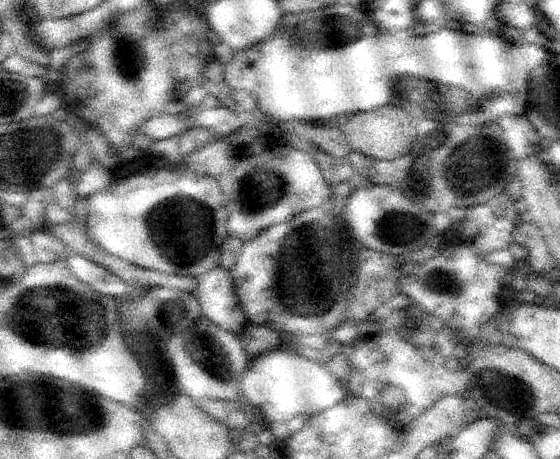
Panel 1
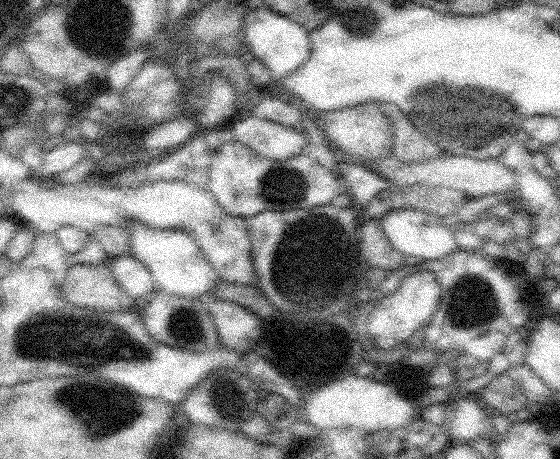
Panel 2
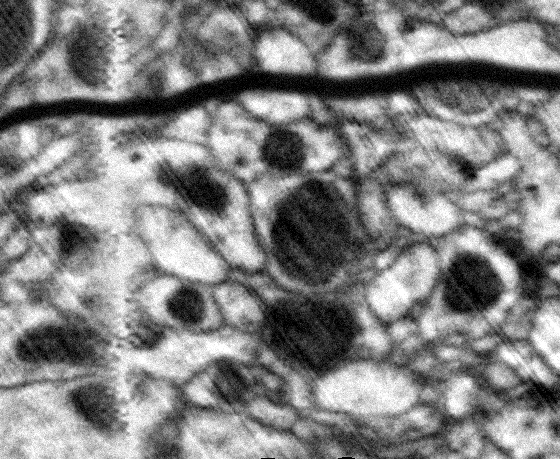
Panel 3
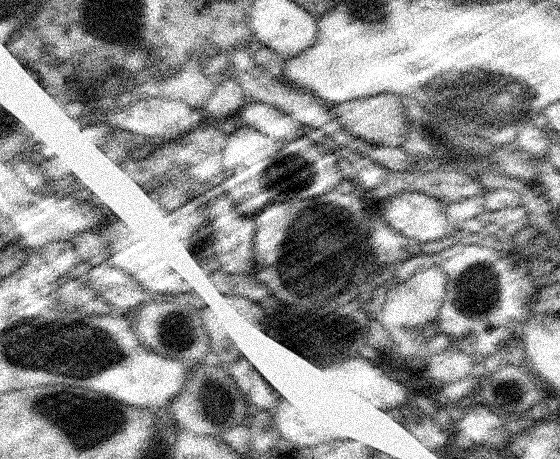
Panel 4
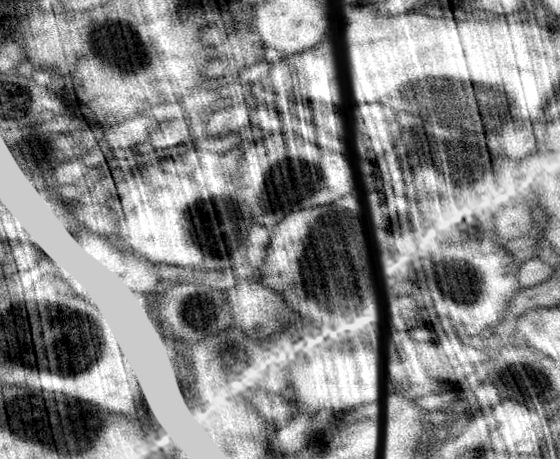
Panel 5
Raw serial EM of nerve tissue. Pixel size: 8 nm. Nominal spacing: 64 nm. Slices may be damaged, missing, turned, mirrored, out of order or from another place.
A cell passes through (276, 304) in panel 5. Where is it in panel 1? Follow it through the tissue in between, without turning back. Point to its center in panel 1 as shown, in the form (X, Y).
(216, 293)

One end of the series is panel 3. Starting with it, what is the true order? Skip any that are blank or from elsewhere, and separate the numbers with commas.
3, 2, 4, 5, 1

